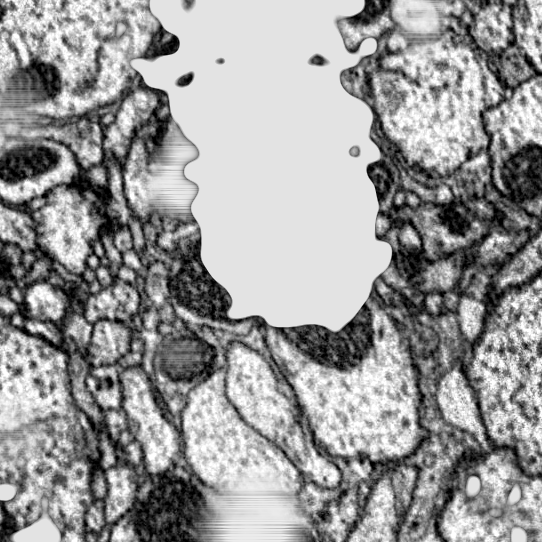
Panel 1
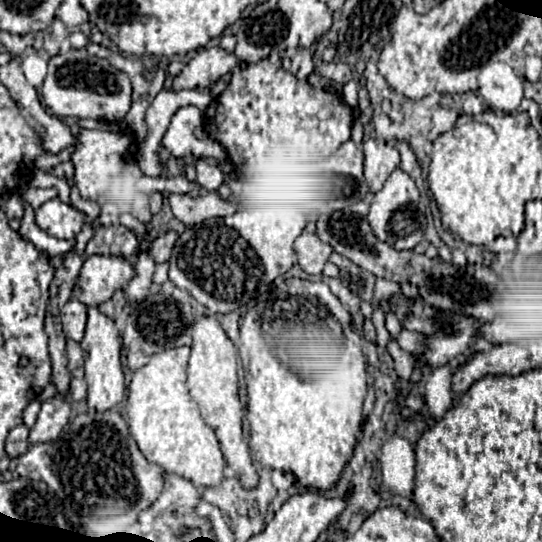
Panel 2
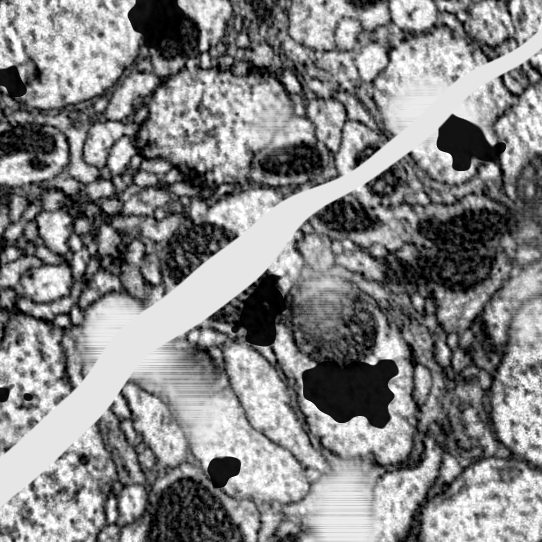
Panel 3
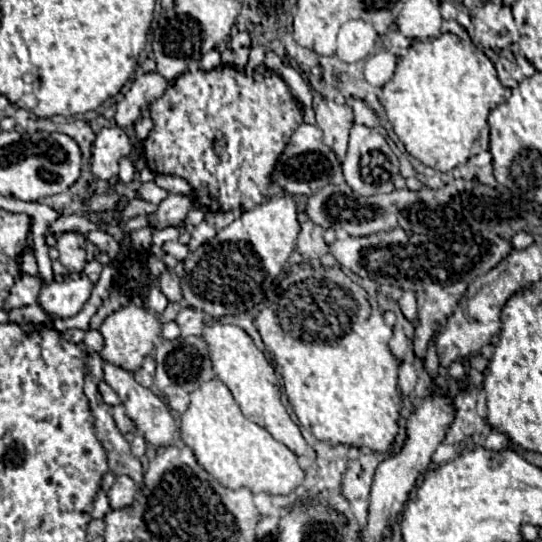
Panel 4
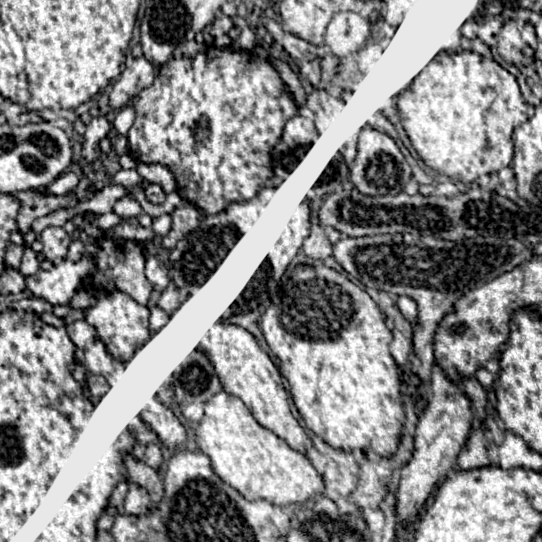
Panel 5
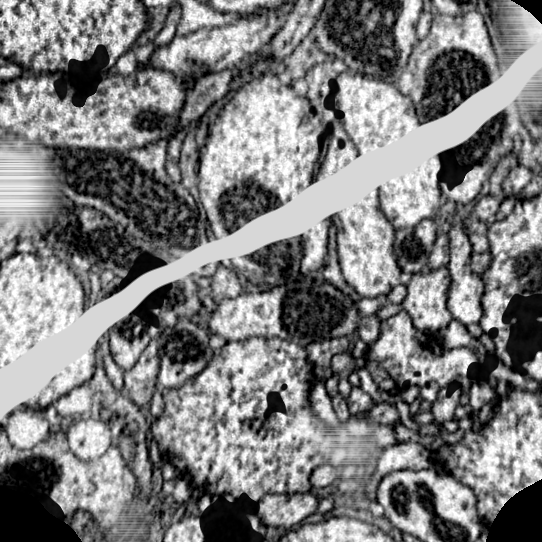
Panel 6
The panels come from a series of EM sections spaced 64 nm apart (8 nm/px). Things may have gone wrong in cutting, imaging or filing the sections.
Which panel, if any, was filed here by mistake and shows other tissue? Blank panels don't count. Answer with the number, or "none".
none

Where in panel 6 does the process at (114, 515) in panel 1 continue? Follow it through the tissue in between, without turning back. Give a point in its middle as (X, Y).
(512, 184)

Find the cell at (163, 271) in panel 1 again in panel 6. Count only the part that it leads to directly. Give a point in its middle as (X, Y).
(370, 329)

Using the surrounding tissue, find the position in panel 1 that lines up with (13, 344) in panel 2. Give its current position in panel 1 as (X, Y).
(57, 433)

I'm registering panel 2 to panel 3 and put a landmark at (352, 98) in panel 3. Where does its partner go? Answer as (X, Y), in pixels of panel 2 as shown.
(413, 148)

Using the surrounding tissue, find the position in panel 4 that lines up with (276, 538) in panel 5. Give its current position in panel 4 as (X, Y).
(258, 524)

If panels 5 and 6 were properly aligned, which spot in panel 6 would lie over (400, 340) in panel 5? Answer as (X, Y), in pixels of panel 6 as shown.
(194, 140)

